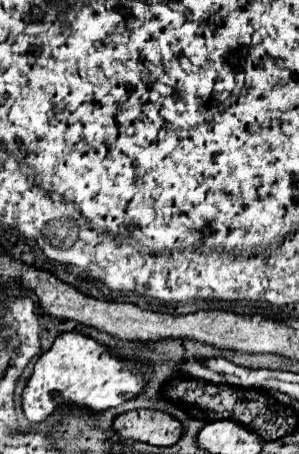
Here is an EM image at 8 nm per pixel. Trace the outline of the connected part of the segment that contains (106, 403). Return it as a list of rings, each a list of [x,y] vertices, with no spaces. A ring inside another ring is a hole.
[[[66,332],[58,336],[52,348],[38,358],[34,372],[22,392],[24,416],[30,420],[30,424],[42,424],[50,414],[64,408],[104,412],[134,398],[142,390],[146,378],[146,370],[140,366],[122,364],[96,340]]]

